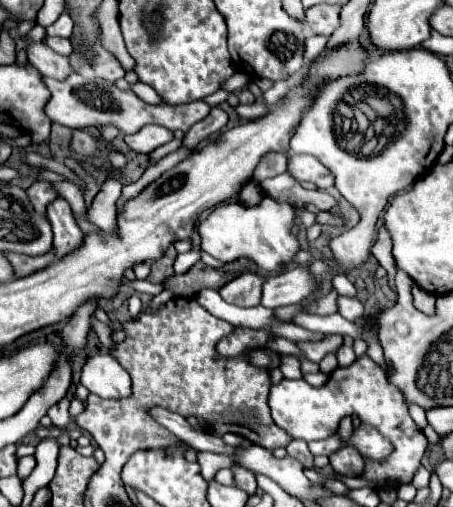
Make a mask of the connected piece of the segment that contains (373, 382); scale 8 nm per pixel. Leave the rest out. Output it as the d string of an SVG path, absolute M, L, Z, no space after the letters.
M362 356L356 358L354 364L346 368L336 368L328 382L320 388L310 386L306 380L282 380L280 384L272 386L270 390L271 417L282 430L286 430L294 440L302 439L306 442L322 440L334 433L344 416L360 416L362 422L376 426L386 440L392 442L394 452L382 460L366 460L364 478L372 480L374 488L396 488L398 484L408 484L414 472L420 466L428 440L424 432L416 426L416 422L408 414L408 404L398 388L394 388L384 370L370 358Z

